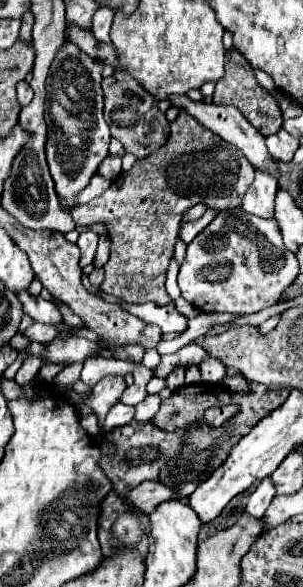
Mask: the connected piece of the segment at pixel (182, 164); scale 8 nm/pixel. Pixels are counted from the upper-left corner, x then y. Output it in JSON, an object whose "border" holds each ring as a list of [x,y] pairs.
{"border":[[[180,111],[170,129],[170,137],[162,149],[136,161],[124,179],[122,175],[114,179],[100,197],[72,209],[76,225],[90,225],[92,221],[108,225],[112,245],[100,289],[128,303],[172,303],[172,297],[164,289],[164,279],[186,209],[196,203],[204,203],[216,211],[236,209],[254,181],[254,167],[242,151],[210,133],[210,129],[200,127],[186,111]]]}

